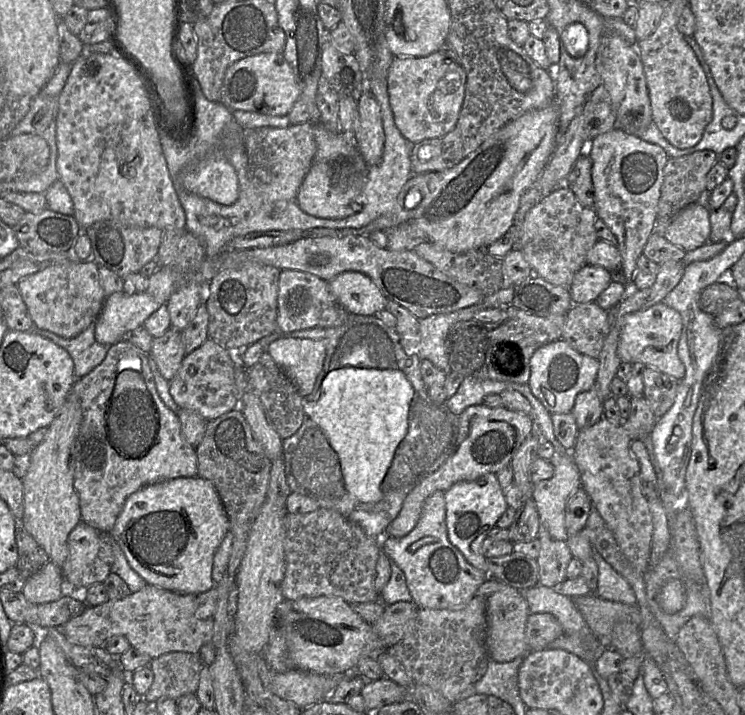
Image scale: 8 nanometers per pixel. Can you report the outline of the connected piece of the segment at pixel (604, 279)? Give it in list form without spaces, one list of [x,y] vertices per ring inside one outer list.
[[[586,264],[574,275],[568,287],[573,304],[596,301],[611,281],[609,270]]]

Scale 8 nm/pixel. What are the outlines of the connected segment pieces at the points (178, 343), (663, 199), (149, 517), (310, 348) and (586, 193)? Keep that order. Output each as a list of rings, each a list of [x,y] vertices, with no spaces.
[[[170,328],[163,335],[153,337],[152,340],[150,357],[155,361],[161,375],[168,381],[175,376],[186,355],[180,331]]]
[[[701,150],[681,157],[668,158],[664,167],[653,233],[663,235],[668,225],[681,210],[698,202],[700,195],[706,190],[706,176],[717,161],[719,161],[719,155],[711,150]]]
[[[196,476],[164,480],[131,494],[110,535],[148,585],[180,594],[199,594],[215,587],[213,558],[228,532],[229,519],[214,485]]]
[[[281,337],[272,341],[266,350],[295,385],[301,397],[311,394],[326,357],[323,341]]]
[[[587,153],[582,154],[566,177],[563,184],[569,187],[579,202],[588,208],[593,208],[595,203],[592,182],[592,162]]]

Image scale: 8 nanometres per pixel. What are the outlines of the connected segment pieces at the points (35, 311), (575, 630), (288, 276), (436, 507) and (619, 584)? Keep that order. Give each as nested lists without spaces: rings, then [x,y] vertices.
[[[93,260],[76,261],[50,266],[22,278],[17,286],[33,325],[64,338],[73,338],[95,323],[107,297],[98,270]]]
[[[537,585],[521,593],[530,613],[553,615],[561,624],[564,635],[580,634],[584,637],[589,635],[590,629],[575,607],[572,598],[542,585]]]
[[[281,270],[277,302],[277,330],[285,334],[314,327],[338,326],[346,320],[349,314],[331,293],[327,281],[298,270]]]
[[[444,492],[431,494],[423,503],[420,518],[414,529],[402,538],[383,536],[381,549],[403,571],[413,603],[418,608],[457,609],[476,595],[488,578],[471,565],[448,539]]]
[[[596,551],[593,558],[598,566],[598,587],[595,593],[600,598],[628,605],[638,605],[636,595],[628,582]]]

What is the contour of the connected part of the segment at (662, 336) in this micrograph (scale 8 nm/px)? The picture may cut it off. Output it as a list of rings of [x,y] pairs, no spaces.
[[[657,303],[623,317],[617,354],[622,362],[643,363],[680,381],[685,376],[685,367],[677,351],[681,332],[681,315],[665,303]]]

